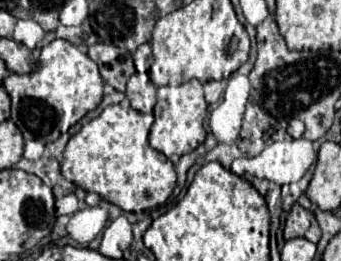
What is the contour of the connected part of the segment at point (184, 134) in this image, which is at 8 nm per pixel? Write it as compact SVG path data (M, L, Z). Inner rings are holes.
M189 81L177 87L159 87L153 113L155 121L149 133L149 145L161 151L165 157L191 153L207 137L207 131L203 127L203 121L207 117L207 101L203 97L203 85L199 81Z

